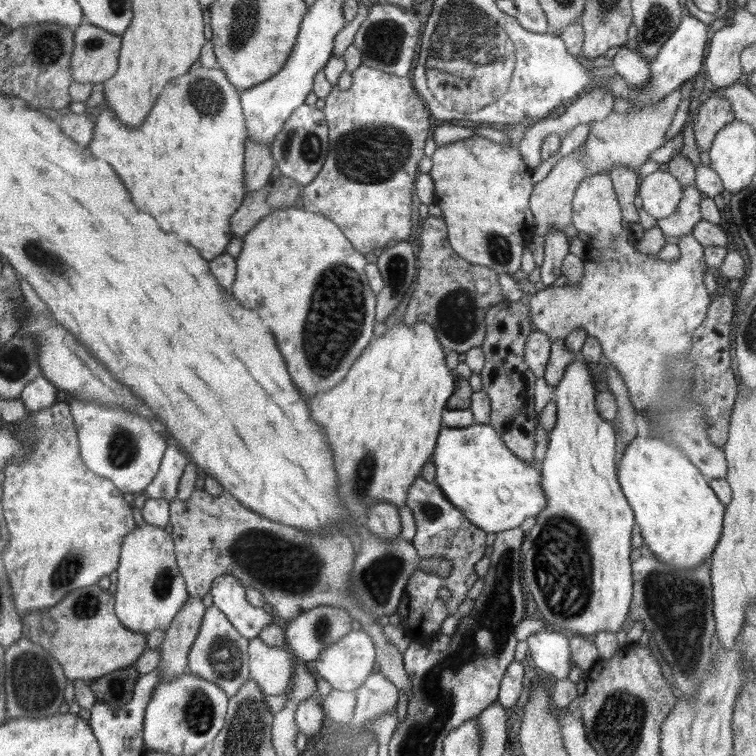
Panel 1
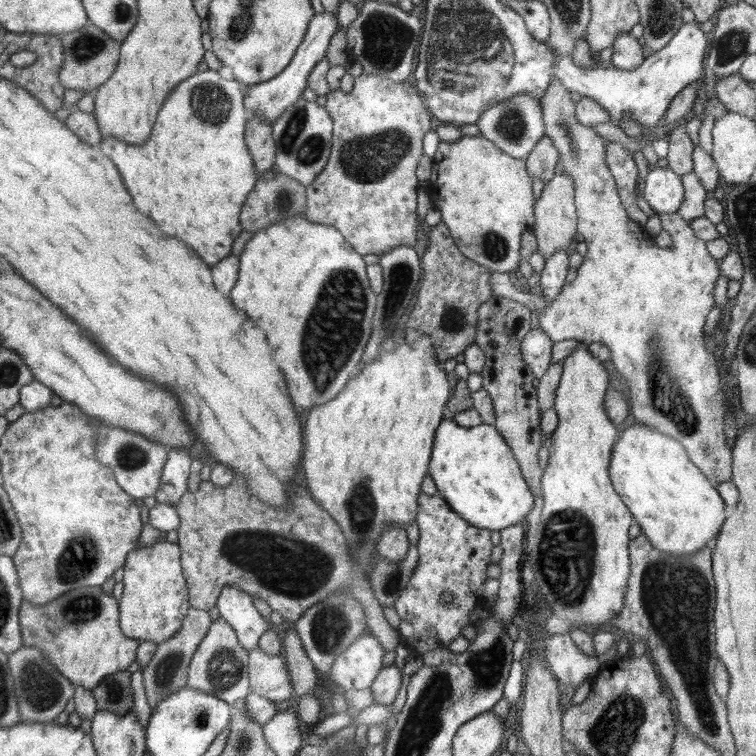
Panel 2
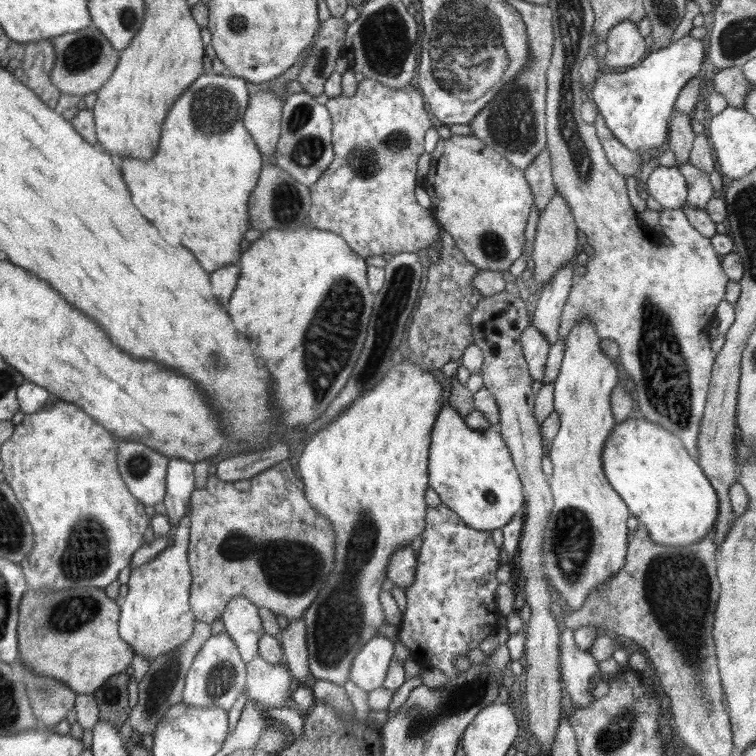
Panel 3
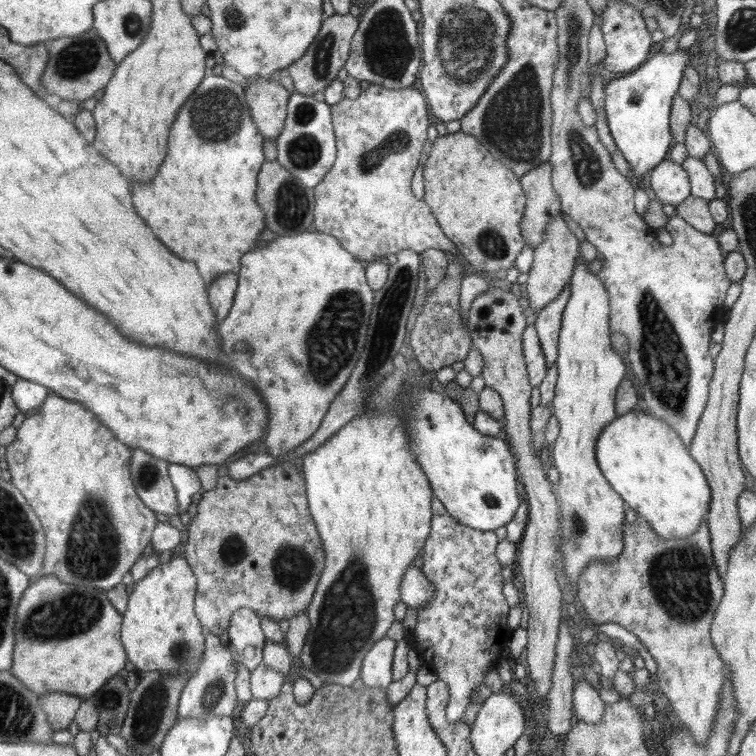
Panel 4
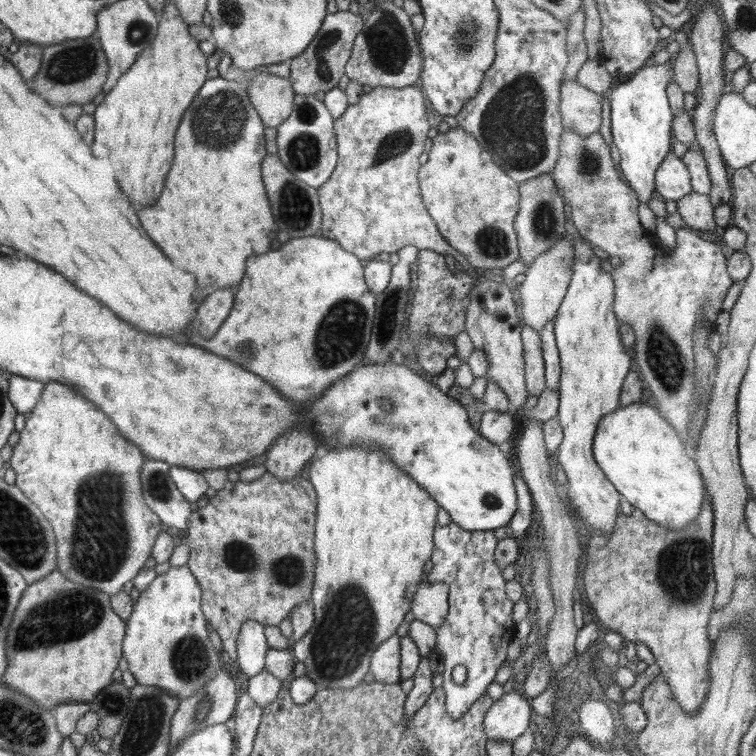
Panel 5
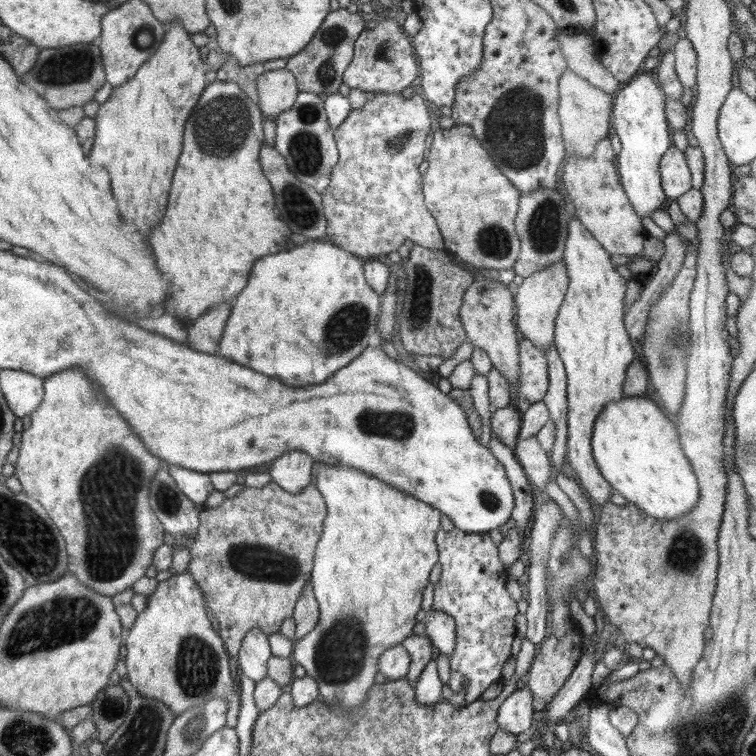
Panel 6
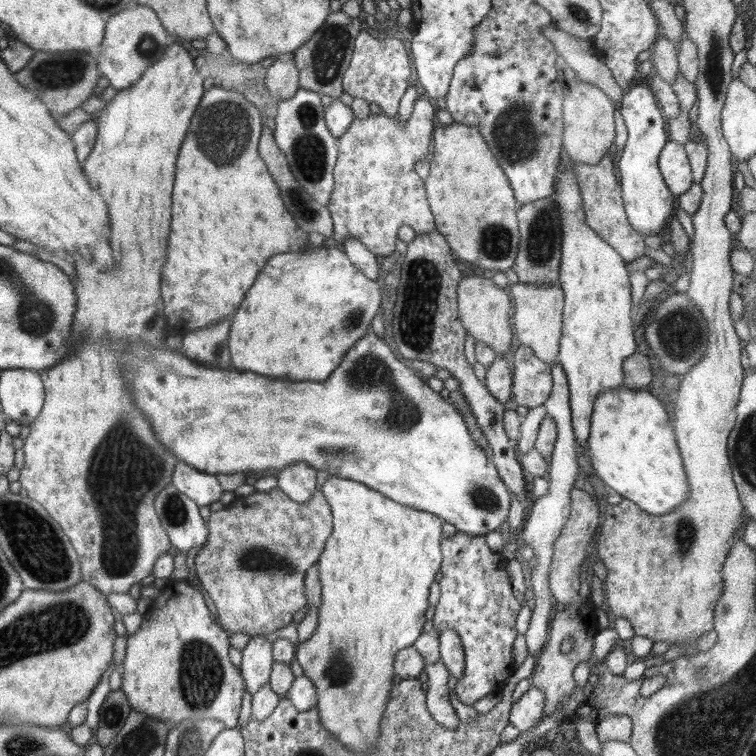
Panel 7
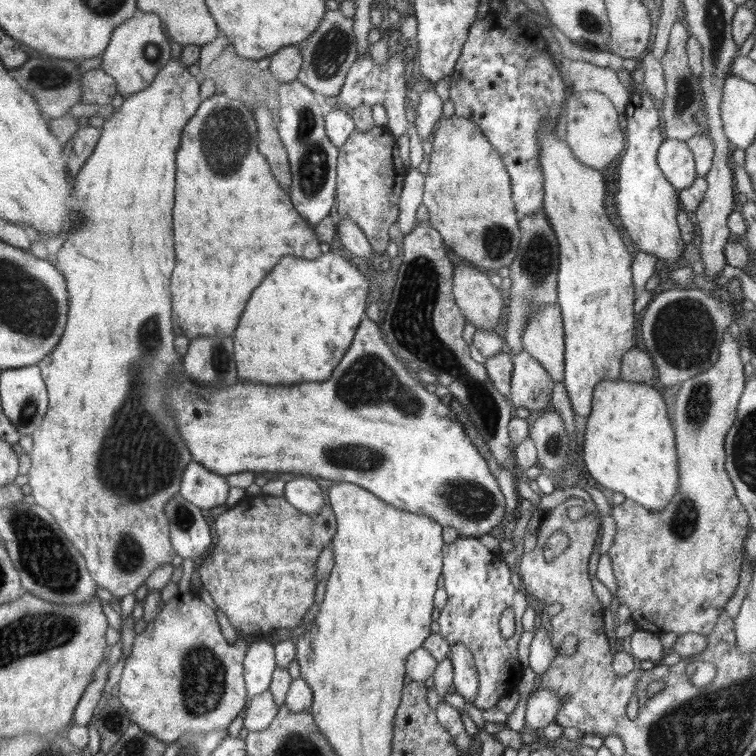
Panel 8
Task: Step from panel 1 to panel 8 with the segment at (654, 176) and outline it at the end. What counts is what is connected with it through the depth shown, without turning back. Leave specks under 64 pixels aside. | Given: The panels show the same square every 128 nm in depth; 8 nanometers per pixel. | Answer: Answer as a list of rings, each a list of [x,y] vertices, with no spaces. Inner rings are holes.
[[[665,139],[658,150],[657,161],[668,182],[678,192],[692,186],[697,176],[696,164],[686,142]]]

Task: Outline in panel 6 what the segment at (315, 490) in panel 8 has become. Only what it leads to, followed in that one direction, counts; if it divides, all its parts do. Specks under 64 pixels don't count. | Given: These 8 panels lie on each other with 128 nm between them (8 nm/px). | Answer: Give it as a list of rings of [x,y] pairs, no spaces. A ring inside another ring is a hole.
[[[288,451],[272,461],[271,480],[285,491],[296,494],[311,482],[313,464],[314,460],[306,451]]]

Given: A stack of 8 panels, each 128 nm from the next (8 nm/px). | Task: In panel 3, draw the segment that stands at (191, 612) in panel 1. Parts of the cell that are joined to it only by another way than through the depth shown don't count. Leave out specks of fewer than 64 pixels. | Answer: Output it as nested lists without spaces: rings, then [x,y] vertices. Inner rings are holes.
[[[195,618],[194,631],[188,641],[184,641],[174,651],[158,655],[158,658],[152,660],[146,676],[138,683],[138,702],[129,710],[130,730],[138,731],[140,736],[146,733],[154,734],[154,729],[160,723],[160,719],[164,718],[164,713],[168,713],[172,705],[183,700],[183,688],[188,669],[192,666],[196,653],[210,636],[212,636],[211,625]]]

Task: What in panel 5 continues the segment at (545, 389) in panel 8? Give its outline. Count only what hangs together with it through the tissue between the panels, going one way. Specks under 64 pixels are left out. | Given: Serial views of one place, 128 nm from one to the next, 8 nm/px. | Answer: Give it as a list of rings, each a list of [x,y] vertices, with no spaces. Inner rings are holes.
[[[525,326],[521,333],[525,359],[525,383],[528,394],[540,396],[546,388],[545,365],[541,352],[541,337],[536,330]]]

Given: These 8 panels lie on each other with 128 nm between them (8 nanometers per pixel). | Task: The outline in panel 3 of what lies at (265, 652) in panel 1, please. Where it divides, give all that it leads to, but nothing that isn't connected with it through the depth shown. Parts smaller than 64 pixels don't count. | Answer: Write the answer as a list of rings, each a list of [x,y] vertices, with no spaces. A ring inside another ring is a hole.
[[[260,655],[245,663],[246,692],[265,708],[282,708],[290,696],[292,675],[284,663],[270,664]]]

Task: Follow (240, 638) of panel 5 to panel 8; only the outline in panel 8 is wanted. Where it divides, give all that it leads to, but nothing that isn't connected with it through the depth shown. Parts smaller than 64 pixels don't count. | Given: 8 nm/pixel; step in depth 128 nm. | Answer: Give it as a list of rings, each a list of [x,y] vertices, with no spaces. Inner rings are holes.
[[[256,638],[247,645],[244,657],[244,680],[247,700],[268,691],[273,672],[276,670],[275,646],[264,638]]]

